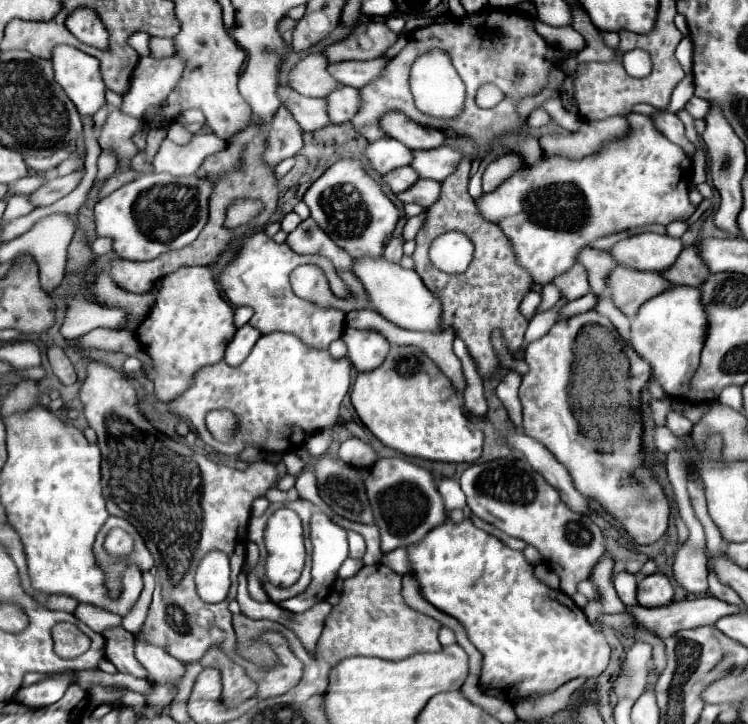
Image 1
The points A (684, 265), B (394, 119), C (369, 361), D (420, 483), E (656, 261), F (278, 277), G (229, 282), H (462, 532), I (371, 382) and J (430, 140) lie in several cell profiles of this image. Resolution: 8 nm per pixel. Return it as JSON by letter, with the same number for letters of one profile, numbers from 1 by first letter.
{"A":1,"B":2,"C":3,"D":4,"E":5,"F":6,"G":6,"H":7,"I":8,"J":2}

